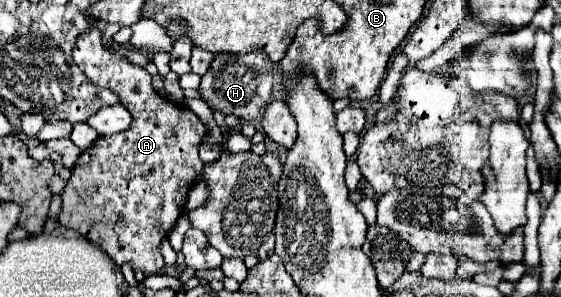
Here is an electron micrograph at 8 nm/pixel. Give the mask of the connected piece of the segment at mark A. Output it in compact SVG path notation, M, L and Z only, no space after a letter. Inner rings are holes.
M91 28L77 38L73 60L81 66L91 82L97 86L107 86L123 100L123 106L127 106L127 110L133 114L133 124L127 132L99 136L91 148L81 152L61 194L63 208L59 214L59 224L77 230L81 236L101 246L117 266L131 264L135 272L141 270L145 274L157 274L165 264L163 256L159 254L159 244L175 226L195 178L203 172L203 162L197 154L197 148L203 142L205 124L185 104L177 104L159 94L151 86L151 74L145 68L131 64L121 52L105 50L101 44L101 32L97 28Z

